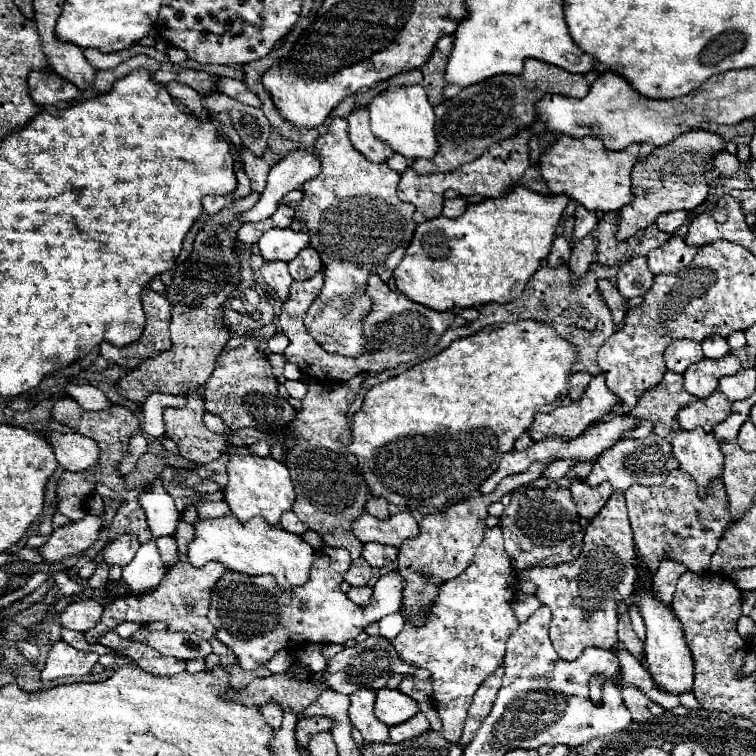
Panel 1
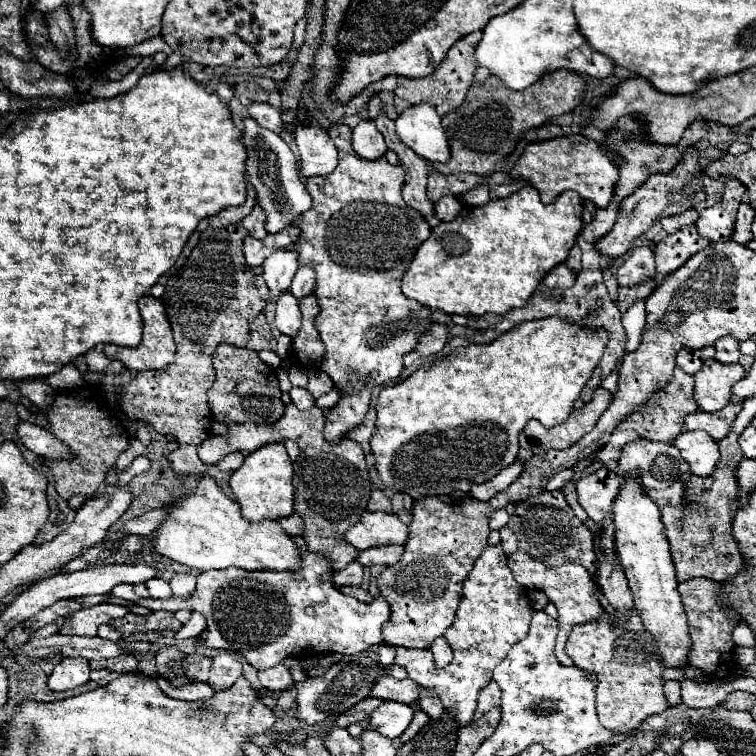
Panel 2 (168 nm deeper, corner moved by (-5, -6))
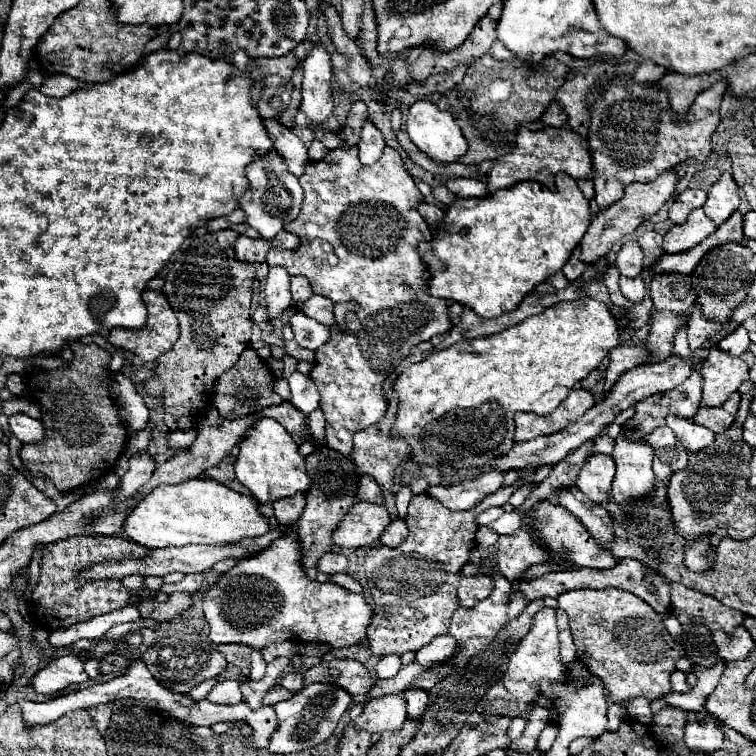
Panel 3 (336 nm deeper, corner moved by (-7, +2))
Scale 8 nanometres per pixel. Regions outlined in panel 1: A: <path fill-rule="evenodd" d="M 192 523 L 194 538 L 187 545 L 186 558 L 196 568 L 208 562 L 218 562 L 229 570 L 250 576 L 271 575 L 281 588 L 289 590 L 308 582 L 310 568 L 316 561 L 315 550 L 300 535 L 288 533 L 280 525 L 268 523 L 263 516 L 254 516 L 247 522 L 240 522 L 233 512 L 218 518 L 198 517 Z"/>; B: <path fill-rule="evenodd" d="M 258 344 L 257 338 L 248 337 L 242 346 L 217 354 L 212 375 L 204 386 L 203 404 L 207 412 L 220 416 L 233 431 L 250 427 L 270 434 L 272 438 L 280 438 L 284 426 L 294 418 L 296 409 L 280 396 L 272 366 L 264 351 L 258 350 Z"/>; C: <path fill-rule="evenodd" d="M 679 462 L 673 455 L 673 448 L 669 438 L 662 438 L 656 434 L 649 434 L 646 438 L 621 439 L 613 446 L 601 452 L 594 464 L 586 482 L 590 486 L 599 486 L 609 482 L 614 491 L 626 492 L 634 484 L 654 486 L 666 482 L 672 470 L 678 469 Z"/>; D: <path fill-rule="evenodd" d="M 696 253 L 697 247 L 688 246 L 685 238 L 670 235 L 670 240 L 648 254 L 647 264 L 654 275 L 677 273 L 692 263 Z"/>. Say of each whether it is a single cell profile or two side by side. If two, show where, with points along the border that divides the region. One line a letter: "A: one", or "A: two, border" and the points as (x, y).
A: one
B: one
C: one
D: one

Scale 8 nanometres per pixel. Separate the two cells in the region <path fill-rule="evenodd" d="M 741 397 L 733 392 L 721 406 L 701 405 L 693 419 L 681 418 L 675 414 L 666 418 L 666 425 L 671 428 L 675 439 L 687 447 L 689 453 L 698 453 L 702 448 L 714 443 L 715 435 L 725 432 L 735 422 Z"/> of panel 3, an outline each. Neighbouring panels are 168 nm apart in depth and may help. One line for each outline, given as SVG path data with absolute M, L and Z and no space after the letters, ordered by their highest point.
M735 391L721 406L701 405L699 411L693 417L693 421L700 426L709 428L713 433L725 432L735 422L741 397L739 392Z
M673 414L667 416L666 425L671 428L675 439L680 440L680 443L687 447L689 453L698 453L715 441L716 433L696 424L693 419L681 418Z

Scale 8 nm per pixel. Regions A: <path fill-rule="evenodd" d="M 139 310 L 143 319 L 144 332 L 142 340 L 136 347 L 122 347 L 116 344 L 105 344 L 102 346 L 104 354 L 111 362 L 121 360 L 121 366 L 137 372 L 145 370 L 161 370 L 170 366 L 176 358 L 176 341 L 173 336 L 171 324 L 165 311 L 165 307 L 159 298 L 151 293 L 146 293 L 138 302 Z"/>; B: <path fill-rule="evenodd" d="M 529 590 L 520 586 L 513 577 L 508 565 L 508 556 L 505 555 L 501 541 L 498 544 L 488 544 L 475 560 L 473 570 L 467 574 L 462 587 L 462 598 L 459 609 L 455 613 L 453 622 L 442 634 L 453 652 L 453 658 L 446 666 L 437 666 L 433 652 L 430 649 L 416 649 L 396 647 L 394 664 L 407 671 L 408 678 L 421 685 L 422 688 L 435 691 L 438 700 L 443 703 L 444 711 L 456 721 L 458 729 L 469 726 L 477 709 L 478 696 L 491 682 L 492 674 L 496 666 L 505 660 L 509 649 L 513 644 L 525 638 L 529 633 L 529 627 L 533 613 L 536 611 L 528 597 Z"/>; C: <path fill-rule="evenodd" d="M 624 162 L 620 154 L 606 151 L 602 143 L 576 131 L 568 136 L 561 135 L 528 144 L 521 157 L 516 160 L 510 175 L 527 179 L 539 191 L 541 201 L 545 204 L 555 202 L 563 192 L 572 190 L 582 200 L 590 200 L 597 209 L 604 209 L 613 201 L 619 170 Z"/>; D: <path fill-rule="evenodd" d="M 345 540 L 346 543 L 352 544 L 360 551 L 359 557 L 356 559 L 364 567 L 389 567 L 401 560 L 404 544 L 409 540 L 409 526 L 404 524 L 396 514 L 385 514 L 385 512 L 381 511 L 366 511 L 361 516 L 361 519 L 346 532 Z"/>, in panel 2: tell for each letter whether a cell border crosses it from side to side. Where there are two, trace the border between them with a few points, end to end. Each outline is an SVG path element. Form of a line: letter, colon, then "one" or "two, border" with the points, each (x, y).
A: one
B: one
C: one
D: two, border (403, 545), (376, 545), (360, 551)

